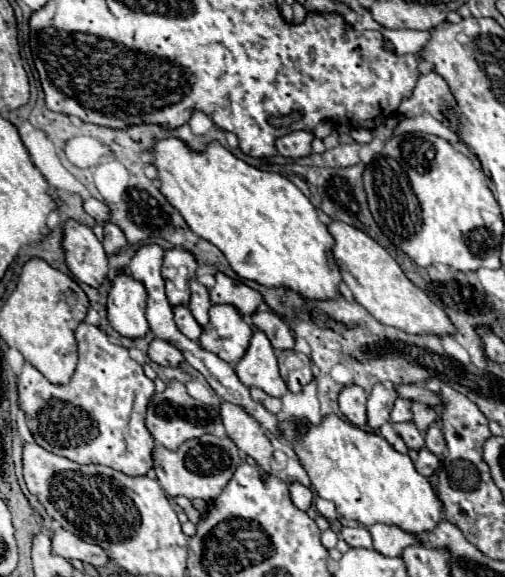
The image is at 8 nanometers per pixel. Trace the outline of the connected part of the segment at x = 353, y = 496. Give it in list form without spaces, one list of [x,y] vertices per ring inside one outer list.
[[[326,415],[320,425],[304,423],[304,419],[280,421],[286,443],[292,445],[304,465],[316,493],[336,503],[338,515],[356,519],[364,527],[374,523],[398,525],[404,531],[424,535],[442,519],[442,505],[424,475],[420,475],[408,455],[398,453],[378,433],[364,431],[338,415]]]

